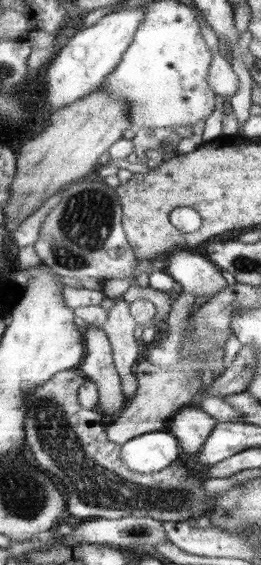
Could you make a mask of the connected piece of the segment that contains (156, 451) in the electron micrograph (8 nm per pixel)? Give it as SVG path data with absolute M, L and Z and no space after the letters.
M170 430L137 436L122 445L121 461L131 470L150 474L180 461L181 448Z

